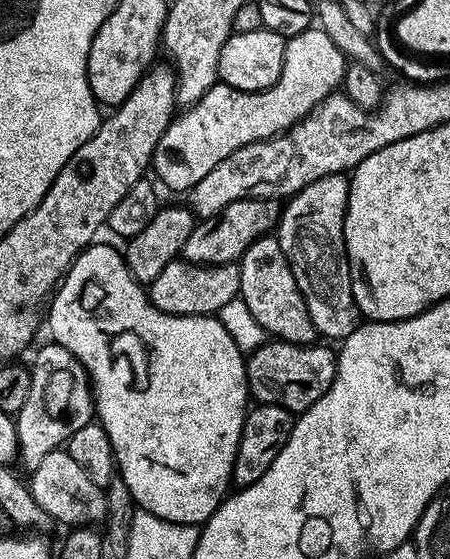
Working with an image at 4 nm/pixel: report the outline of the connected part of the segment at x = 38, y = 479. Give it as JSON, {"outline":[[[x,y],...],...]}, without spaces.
{"outline":[[[60,448],[49,452],[49,456],[45,456],[45,460],[41,460],[41,464],[37,464],[37,468],[30,471],[29,485],[33,492],[33,500],[37,500],[37,504],[41,504],[41,508],[56,523],[64,522],[64,527],[91,526],[106,519],[105,490],[89,480],[88,473],[73,460],[66,449]]]}

